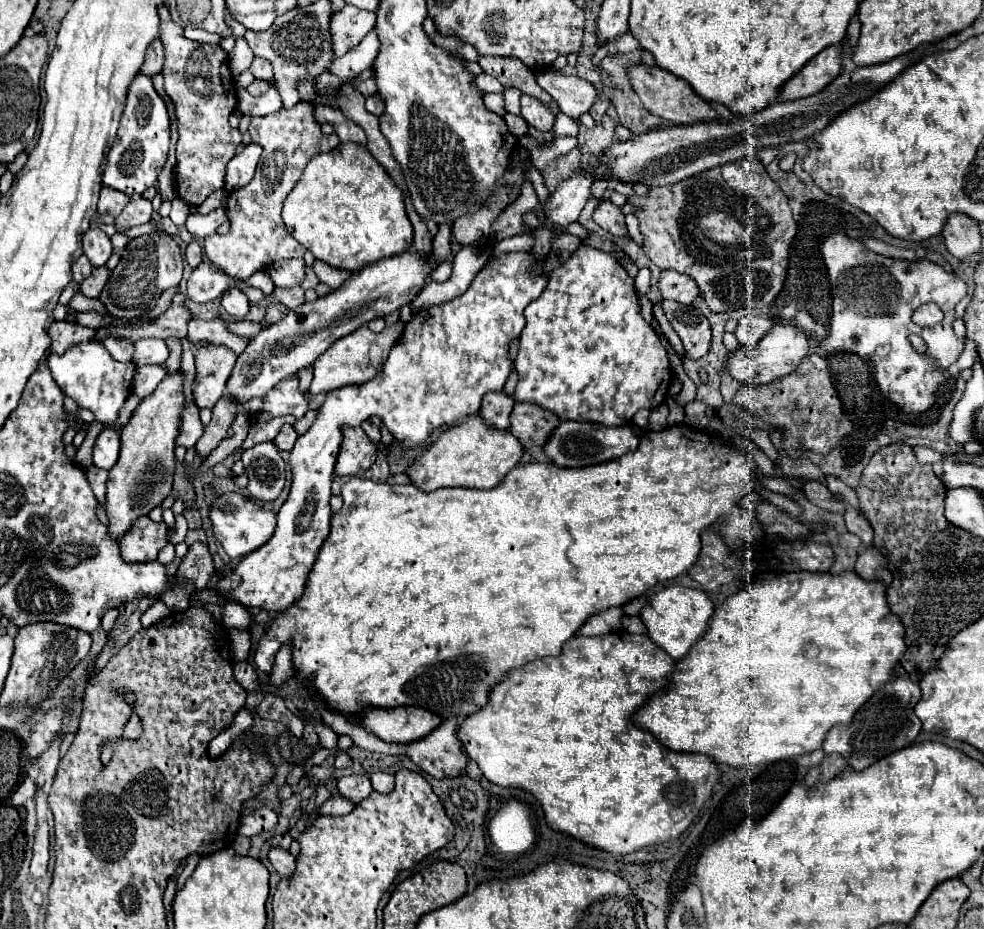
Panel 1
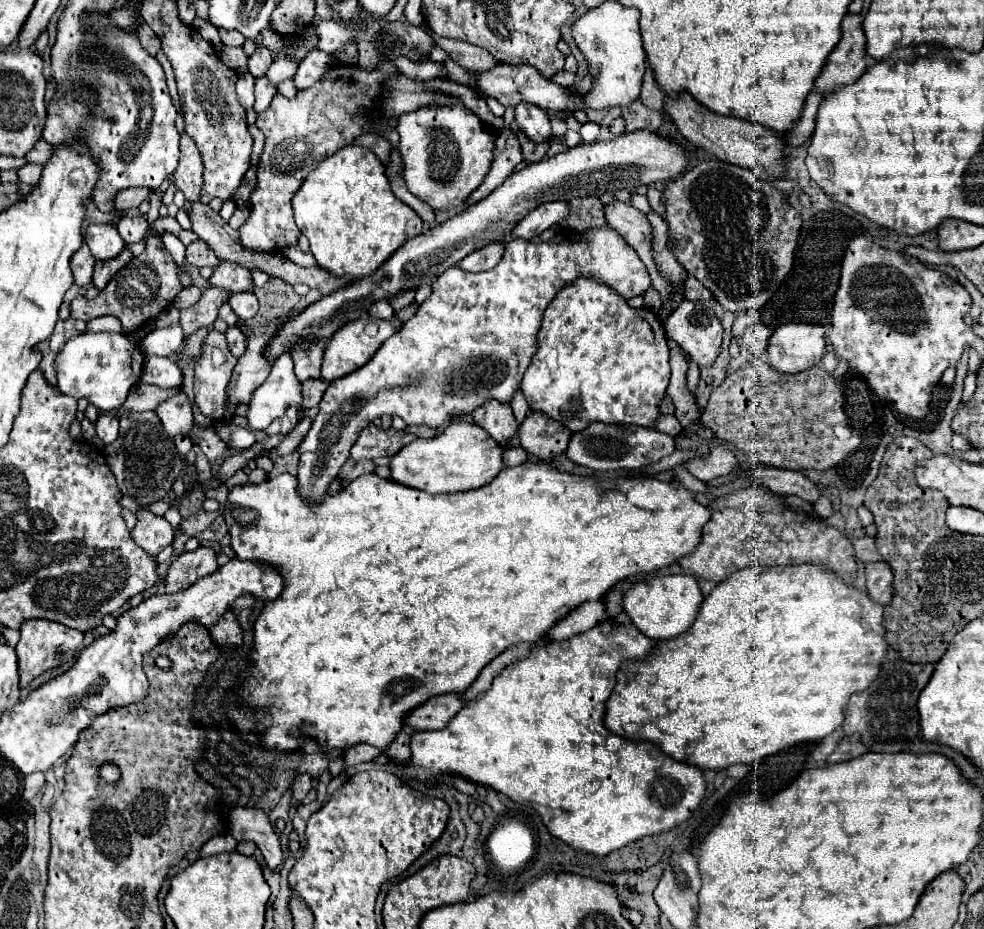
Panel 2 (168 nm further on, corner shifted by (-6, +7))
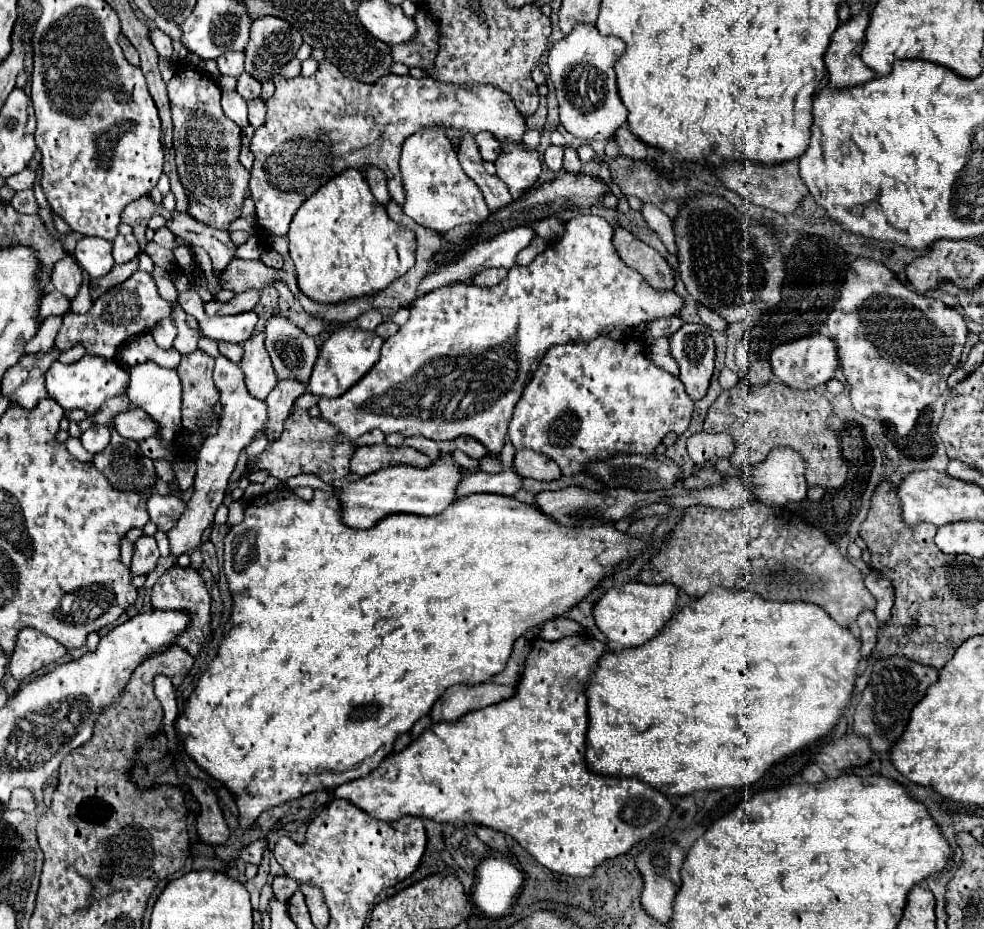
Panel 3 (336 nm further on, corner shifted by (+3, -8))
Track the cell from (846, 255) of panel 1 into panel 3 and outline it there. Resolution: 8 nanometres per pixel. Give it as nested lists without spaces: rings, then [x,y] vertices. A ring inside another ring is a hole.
[[[864,257],[854,259],[854,263],[848,267],[842,285],[842,295],[834,311],[828,315],[826,331],[838,345],[840,371],[844,373],[846,383],[852,389],[854,409],[870,419],[894,423],[900,435],[910,433],[910,429],[915,427],[920,411],[926,405],[930,405],[936,397],[948,391],[946,379],[960,363],[968,335],[966,321],[956,309],[946,307],[938,299],[930,299],[916,293],[910,285],[900,283],[896,275],[890,273],[882,263]]]

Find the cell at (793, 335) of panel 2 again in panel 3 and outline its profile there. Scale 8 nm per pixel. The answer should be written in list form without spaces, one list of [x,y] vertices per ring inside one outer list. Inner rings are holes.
[[[816,333],[816,335],[776,347],[770,355],[770,365],[772,365],[774,375],[788,387],[802,389],[802,391],[814,389],[834,379],[836,369],[838,369],[838,347],[834,347],[834,341],[828,335]]]

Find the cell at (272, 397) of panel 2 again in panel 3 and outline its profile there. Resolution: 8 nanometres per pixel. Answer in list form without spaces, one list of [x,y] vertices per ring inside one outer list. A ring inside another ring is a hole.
[[[220,355],[216,359],[216,367],[214,367],[214,383],[220,391],[220,403],[222,403],[222,413],[218,415],[218,431],[214,435],[206,437],[202,447],[198,449],[198,455],[196,455],[198,471],[196,471],[196,479],[194,479],[194,495],[186,503],[186,511],[178,519],[176,527],[172,527],[168,533],[172,557],[190,553],[192,549],[196,549],[200,545],[202,531],[206,527],[210,527],[214,521],[214,513],[224,499],[230,475],[236,467],[236,461],[238,461],[242,449],[254,441],[258,431],[266,429],[266,419],[268,419],[266,403],[260,399],[254,399],[248,393],[248,389],[244,385],[243,372],[238,364],[232,363]]]

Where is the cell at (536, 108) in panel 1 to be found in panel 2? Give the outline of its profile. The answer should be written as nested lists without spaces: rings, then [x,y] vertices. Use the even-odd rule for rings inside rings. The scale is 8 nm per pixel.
[[[517,104],[515,122],[533,142],[547,142],[551,138],[551,120],[535,104]]]

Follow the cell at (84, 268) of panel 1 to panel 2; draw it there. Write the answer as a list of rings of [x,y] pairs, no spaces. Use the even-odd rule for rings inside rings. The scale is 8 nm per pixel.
[[[83,244],[83,246],[71,256],[71,270],[73,270],[73,276],[75,276],[75,284],[79,284],[79,286],[91,284],[93,266],[95,266],[95,258],[93,258],[93,254],[89,252],[89,246]]]

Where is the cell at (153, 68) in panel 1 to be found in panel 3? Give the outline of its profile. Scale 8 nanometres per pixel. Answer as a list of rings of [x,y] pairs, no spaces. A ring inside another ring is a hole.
[[[120,33],[118,43],[120,43],[122,51],[124,51],[124,57],[126,57],[132,65],[138,65],[138,63],[140,63],[140,59],[138,59],[138,51],[136,51],[136,49],[134,49],[134,45],[126,39],[126,35],[122,35],[122,33]]]

